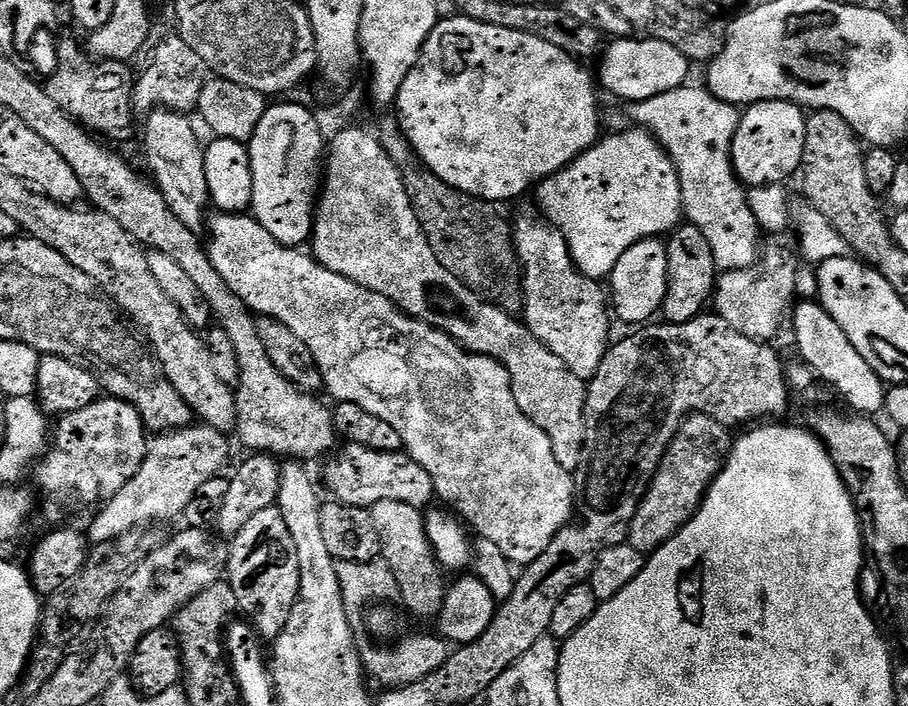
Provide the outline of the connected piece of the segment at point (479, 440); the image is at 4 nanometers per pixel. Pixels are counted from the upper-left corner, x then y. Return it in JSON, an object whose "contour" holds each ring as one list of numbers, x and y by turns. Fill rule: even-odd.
{"contour":[[220,212,216,214,216,217,214,216,210,220,212,241,209,239,206,247,214,270,222,274,222,282,226,282,226,286,230,286,230,290,234,290,234,294,238,294,238,298,242,298,242,302,246,302,246,306,251,308,253,313,270,320,280,320,290,330,294,330,294,334,298,334,302,342,306,342,310,354,314,354,314,362,324,379,324,388,333,396,333,401,342,404,357,404,362,406,362,410,370,410,370,414,390,422,390,426,394,426,394,430,398,430,402,438,403,451,412,456,414,462,418,462,422,470,426,470,426,474,430,474,436,496,444,499,449,504,445,505,477,537,494,542,506,558,514,563,525,566,533,564,542,554,542,550,546,550,546,546,550,546,552,539,573,519,576,486,573,473,562,470,562,466,558,466,558,458,554,458,554,446,550,446,550,438,546,438,546,434,538,430,538,426,534,426,534,422,530,422,526,414,522,414,514,398,512,379,508,371,493,356,480,356,476,352,470,352,458,341,451,340,445,332,439,332,426,322,407,316,394,302,382,298,382,294,374,294,374,290,366,290,358,286,358,282,350,282,350,278,342,278,342,274,334,274,334,270,326,270,326,266,317,264,311,255,303,256,300,253,303,251,299,247,279,244,251,215]]}

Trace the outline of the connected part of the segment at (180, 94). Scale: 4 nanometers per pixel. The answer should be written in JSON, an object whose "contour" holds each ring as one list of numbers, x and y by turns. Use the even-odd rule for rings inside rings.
{"contour":[[172,34,157,46,148,69,141,76,139,73,136,89,132,91,132,111,136,114,149,114,157,110,195,113,200,106,202,90,208,85,209,79,210,69,204,59,191,46,186,46,178,34]]}

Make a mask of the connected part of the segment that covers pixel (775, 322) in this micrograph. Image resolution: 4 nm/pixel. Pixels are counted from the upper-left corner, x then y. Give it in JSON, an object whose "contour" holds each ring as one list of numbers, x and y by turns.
{"contour":[[776,234,763,245,755,264,739,266,733,272,719,277,714,289,714,312,726,323,734,326,738,334,765,342,775,341,780,332,780,323,785,323,793,307,792,295,796,292,796,275,800,272,801,257,795,239,787,240,787,235]]}

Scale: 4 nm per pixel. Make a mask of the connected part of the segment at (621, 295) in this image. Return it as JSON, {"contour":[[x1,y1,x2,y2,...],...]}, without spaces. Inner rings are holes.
{"contour":[[653,238,630,246,630,250,626,250,622,258,618,258,610,277,610,283,612,283,612,288,610,284,610,304,614,309,615,319,617,316,622,323,632,324,631,326,647,325,655,317,652,315,655,312,657,315,661,311,666,298,668,289,667,243,663,239]]}

